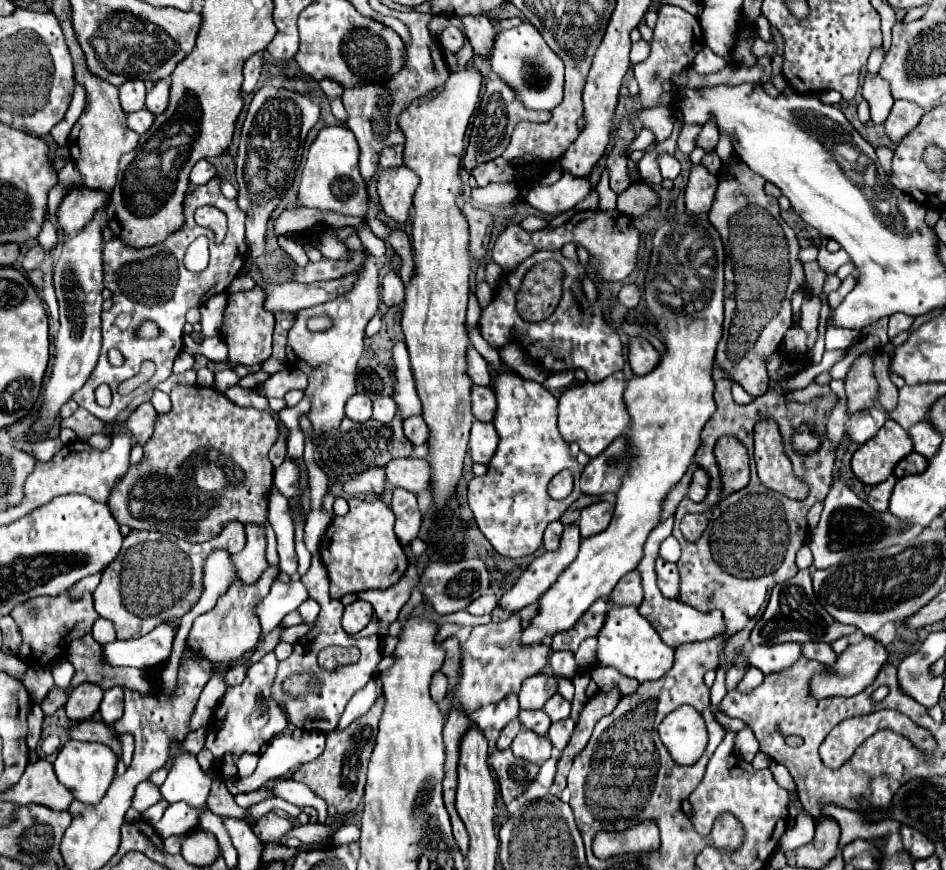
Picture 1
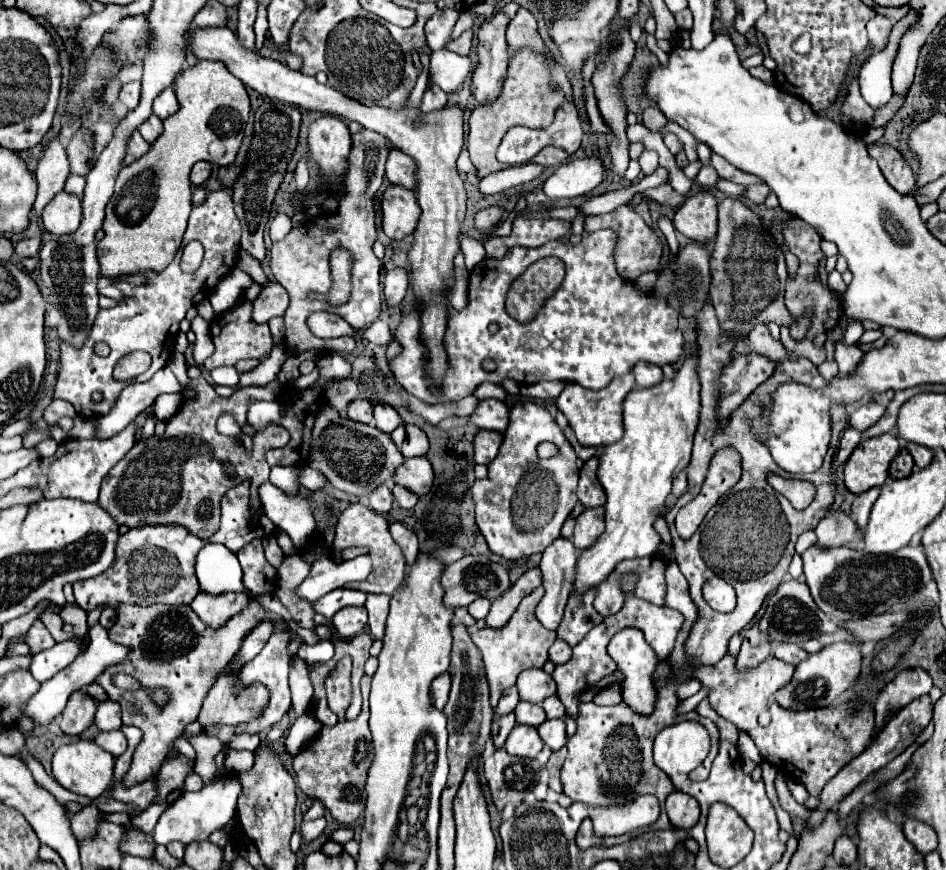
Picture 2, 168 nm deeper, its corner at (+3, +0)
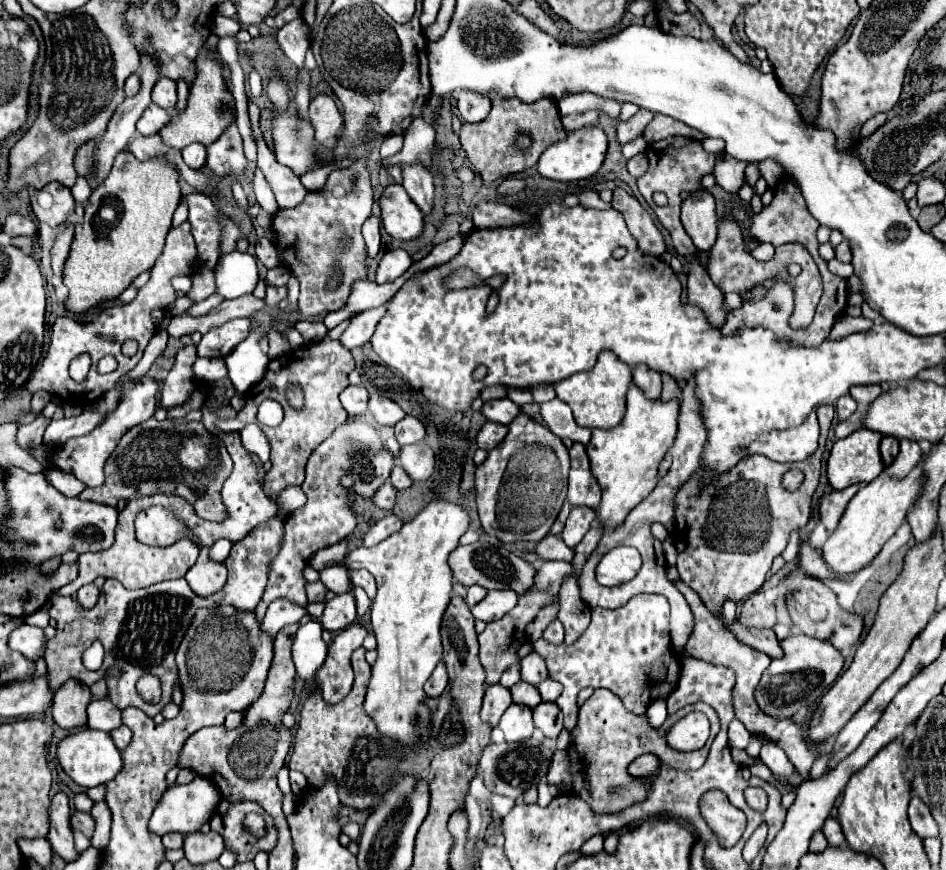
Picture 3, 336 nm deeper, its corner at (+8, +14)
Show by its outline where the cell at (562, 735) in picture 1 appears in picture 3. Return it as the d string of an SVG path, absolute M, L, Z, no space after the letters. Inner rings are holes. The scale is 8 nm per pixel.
M540 702L534 710L534 724L536 728L540 728L548 738L556 738L560 734L560 722L558 722L558 716L560 716L560 708L552 702Z

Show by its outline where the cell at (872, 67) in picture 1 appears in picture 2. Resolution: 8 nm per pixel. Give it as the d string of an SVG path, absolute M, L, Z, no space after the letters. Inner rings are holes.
M877 14L875 18L869 20L867 32L869 32L869 44L871 44L871 50L873 50L873 52L879 52L879 50L885 48L885 40L889 38L891 28L893 28L893 26L891 26L889 18L885 18L885 16L881 16L881 14Z

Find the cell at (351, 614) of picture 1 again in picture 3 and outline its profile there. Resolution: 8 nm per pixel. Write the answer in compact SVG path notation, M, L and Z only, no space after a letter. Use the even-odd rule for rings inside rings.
M336 594L330 602L326 602L326 610L320 616L320 622L330 632L340 632L348 624L356 620L356 600L354 594Z

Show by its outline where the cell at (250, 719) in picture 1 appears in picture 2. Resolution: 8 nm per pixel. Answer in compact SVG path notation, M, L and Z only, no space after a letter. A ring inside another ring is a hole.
M275 630L273 636L269 638L269 642L265 644L265 648L259 652L259 656L255 656L249 664L245 664L245 668L241 668L241 674L239 674L239 684L241 686L247 686L251 682L261 682L269 688L271 692L271 700L269 700L269 706L267 710L263 712L261 718L255 718L247 724L239 724L239 726L221 726L221 728L215 728L215 730L209 730L207 734L211 736L217 736L223 744L229 742L229 738L239 732L239 730L247 730L247 732L263 732L265 728L271 728L273 724L277 724L281 720L281 716L291 708L291 692L289 692L289 684L287 684L287 674L289 674L289 652L287 652L287 646L291 642L291 632L285 632L285 630Z

